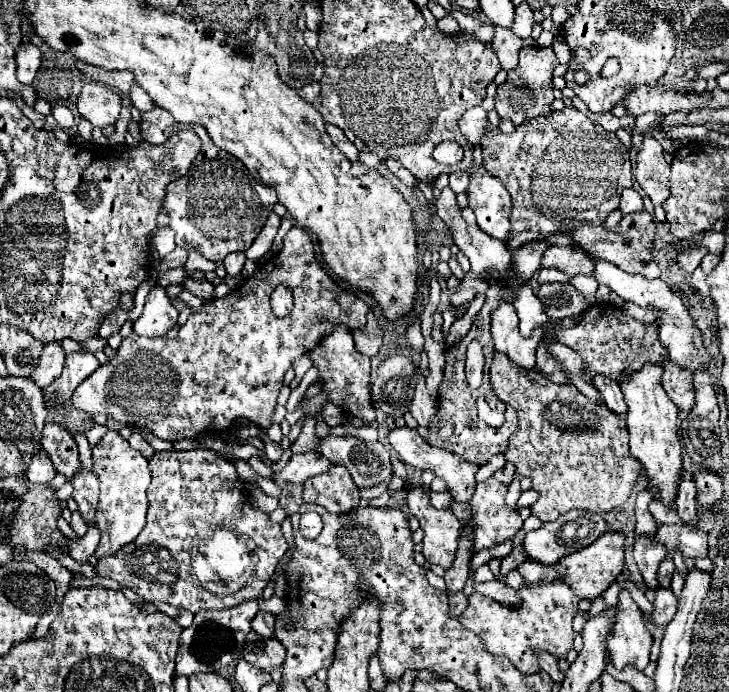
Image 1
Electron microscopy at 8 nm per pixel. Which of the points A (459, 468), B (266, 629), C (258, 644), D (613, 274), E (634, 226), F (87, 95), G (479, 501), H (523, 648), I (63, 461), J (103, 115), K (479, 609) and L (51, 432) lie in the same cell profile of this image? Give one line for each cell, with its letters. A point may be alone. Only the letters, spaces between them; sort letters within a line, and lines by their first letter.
A
B
C
D
E
F J
G
H K
I L

